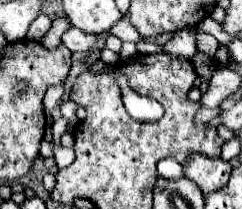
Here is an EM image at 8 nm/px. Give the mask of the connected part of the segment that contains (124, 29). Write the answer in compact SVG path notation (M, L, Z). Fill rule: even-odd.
M120 18L118 24L114 24L114 28L110 28L110 32L114 36L118 36L120 40L124 40L124 42L138 42L138 40L142 40L140 34L134 30L134 26L126 18Z

